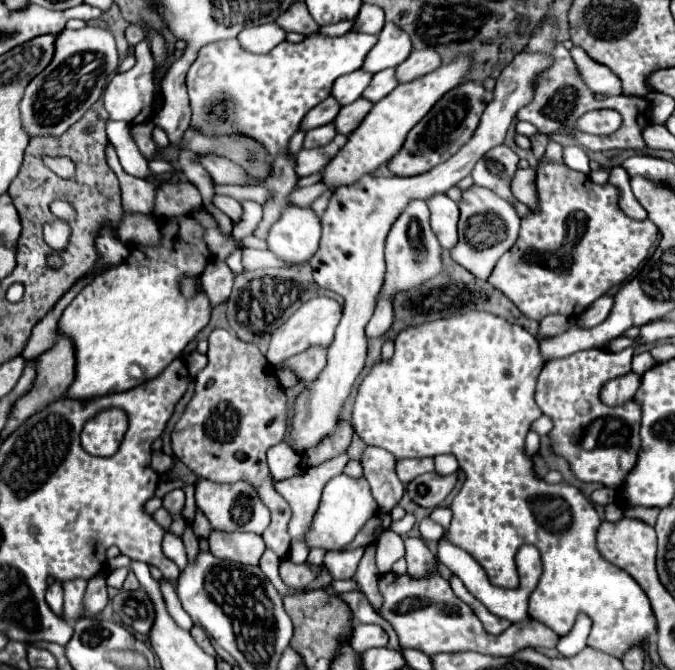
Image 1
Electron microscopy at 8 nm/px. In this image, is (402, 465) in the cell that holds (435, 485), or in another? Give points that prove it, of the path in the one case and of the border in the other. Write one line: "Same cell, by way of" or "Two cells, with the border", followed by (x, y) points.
Two cells, with the border (405, 486), (409, 485), (409, 482), (417, 478), (417, 476), (421, 476), (421, 474), (431, 473), (432, 471), (434, 471)

